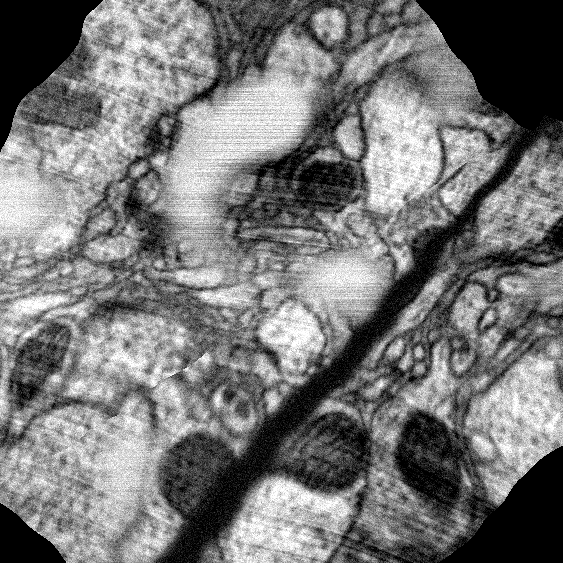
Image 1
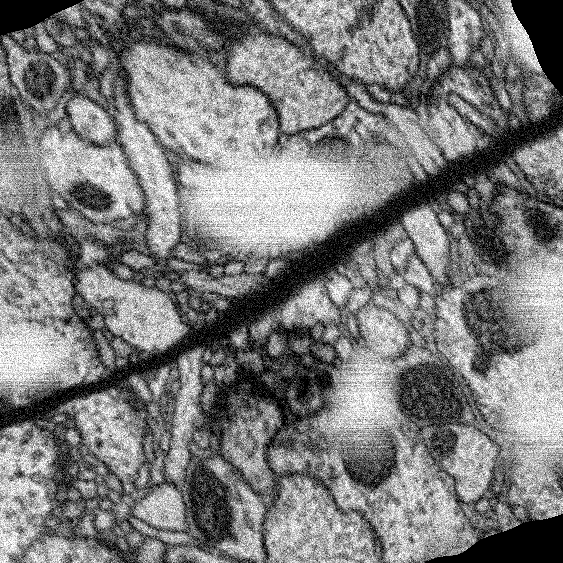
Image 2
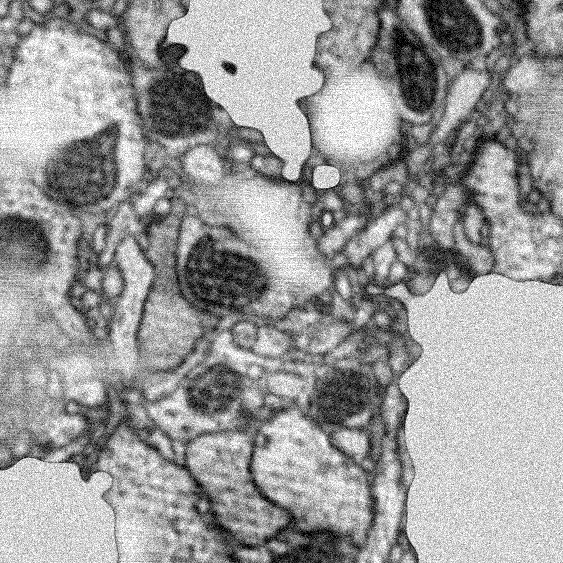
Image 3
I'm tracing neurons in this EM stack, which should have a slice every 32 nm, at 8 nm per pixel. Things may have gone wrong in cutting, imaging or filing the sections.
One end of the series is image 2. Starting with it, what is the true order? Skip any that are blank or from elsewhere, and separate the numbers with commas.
2, 3, 1

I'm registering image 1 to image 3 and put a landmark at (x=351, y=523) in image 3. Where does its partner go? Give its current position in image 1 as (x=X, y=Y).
(x=405, y=79)

